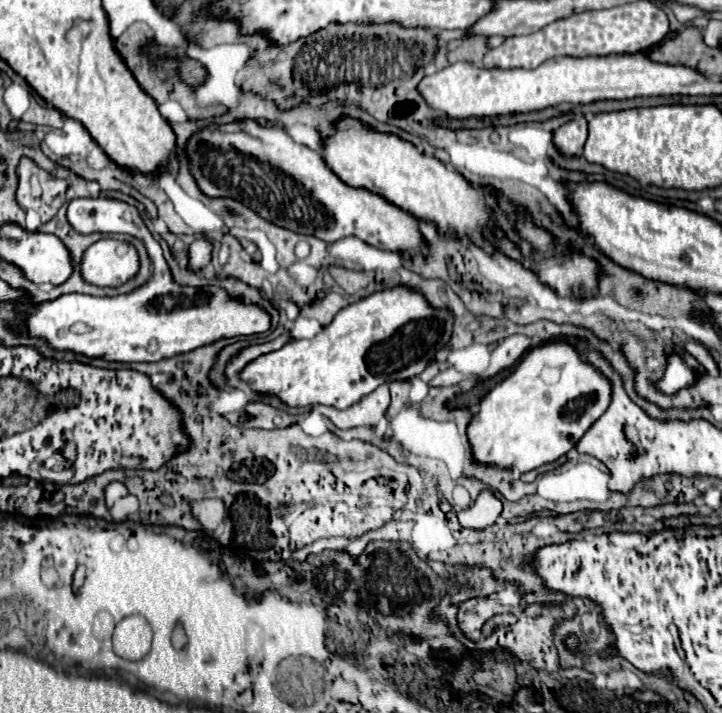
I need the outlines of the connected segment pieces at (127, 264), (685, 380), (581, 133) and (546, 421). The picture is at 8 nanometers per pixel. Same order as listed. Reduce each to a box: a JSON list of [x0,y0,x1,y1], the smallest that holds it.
[[80,239,138,287],[654,353,702,395],[554,117,588,157],[466,341,610,473]]

